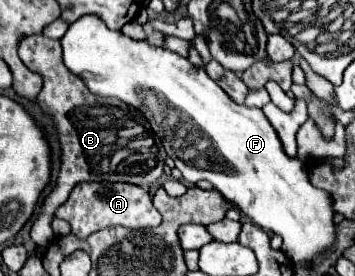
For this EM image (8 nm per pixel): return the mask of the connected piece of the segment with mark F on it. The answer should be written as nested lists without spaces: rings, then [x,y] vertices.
[[[85,16],[69,26],[61,38],[63,64],[77,74],[93,94],[113,96],[125,104],[141,110],[151,122],[153,132],[163,142],[165,152],[173,158],[175,168],[181,172],[187,184],[197,184],[199,180],[209,180],[229,202],[247,214],[253,224],[283,238],[283,252],[293,260],[311,260],[321,254],[329,244],[335,242],[333,208],[325,190],[317,190],[309,184],[305,174],[305,162],[285,156],[281,142],[269,126],[269,120],[259,108],[249,108],[245,104],[233,102],[221,86],[207,76],[203,68],[193,66],[187,58],[169,52],[167,48],[153,48],[147,42],[133,40],[121,32],[109,30],[99,18]]]

